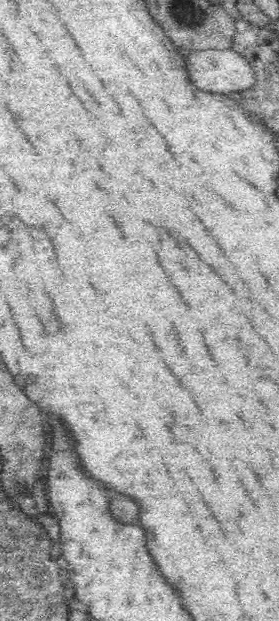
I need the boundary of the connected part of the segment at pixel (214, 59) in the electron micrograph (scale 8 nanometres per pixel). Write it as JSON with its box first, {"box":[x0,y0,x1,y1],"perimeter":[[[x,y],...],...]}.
{"box":[187,48,257,93],"perimeter":[[[232,48],[191,51],[187,65],[192,82],[206,92],[243,93],[252,90],[257,83],[250,61]]]}

